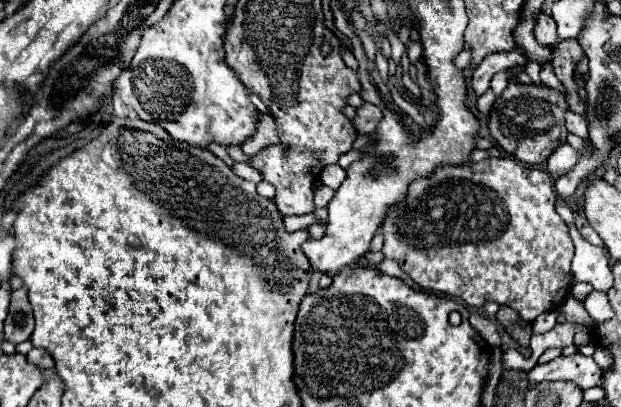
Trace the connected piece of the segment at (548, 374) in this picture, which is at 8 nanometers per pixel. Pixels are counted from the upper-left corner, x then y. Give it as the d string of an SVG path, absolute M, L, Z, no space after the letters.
M573 354L573 356L559 356L547 364L537 364L527 374L529 384L539 384L543 380L569 380L575 382L579 388L591 388L601 382L601 370L591 356Z

